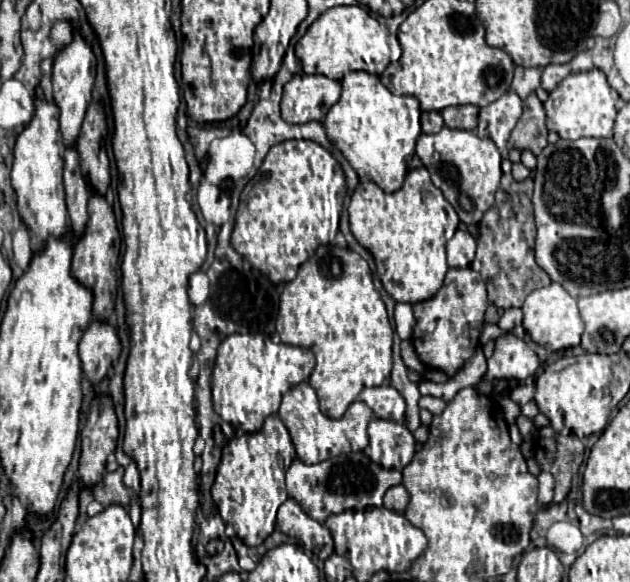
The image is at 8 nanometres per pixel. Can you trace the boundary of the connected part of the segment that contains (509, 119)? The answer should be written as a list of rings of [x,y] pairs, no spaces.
[[[509,90],[499,100],[479,110],[477,134],[481,138],[491,138],[503,156],[507,156],[509,134],[521,116],[521,104],[521,98]]]

